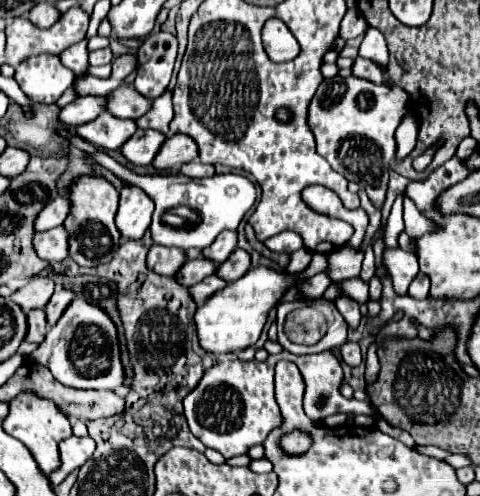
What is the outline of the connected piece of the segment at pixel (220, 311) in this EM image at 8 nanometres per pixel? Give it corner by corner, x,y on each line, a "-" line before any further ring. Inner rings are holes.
313,254
309,268
297,276
291,276
285,272
275,272
265,266
251,268
239,280
227,284
219,292
215,292
203,306
197,308
195,326
197,326
199,346
213,354
239,352
239,350
255,346
255,342
259,340
259,334
265,326
269,310
281,300
281,294
285,292
285,288
293,286
299,278
309,278
313,274
323,272
325,268
327,268
327,256
323,256
323,254

